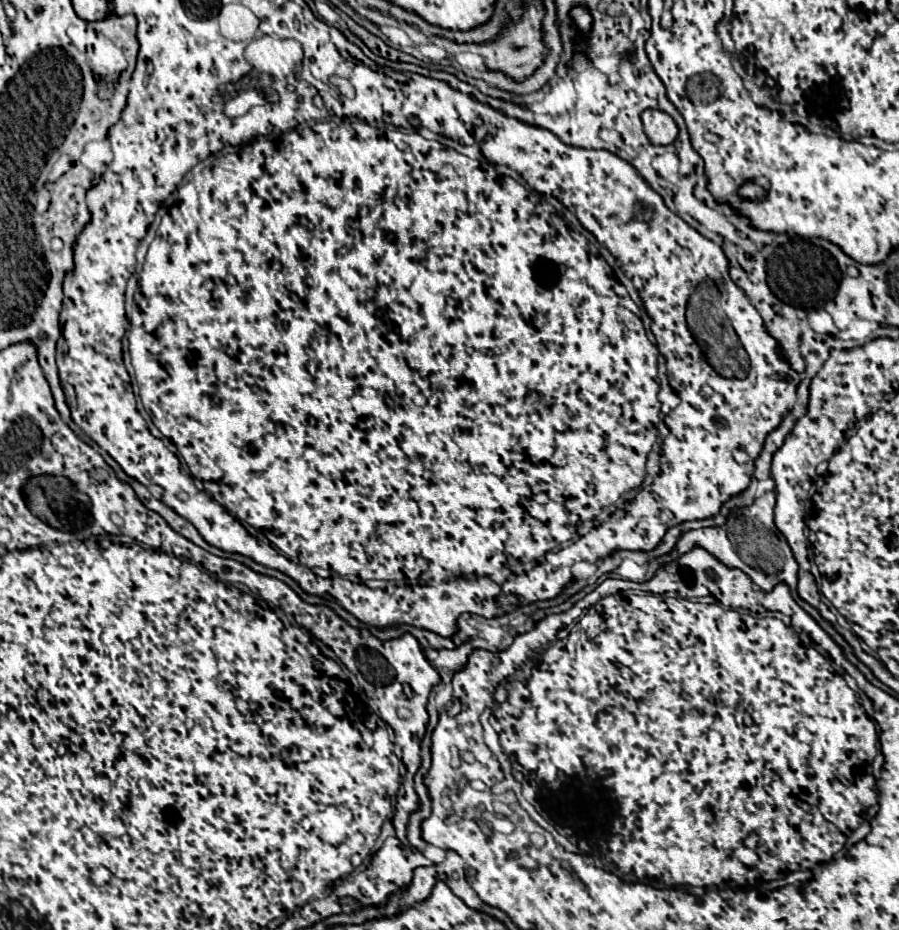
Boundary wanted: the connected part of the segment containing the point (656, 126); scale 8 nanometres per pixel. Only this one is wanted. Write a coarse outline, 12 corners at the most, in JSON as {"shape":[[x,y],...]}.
{"shape":[[658,109],[642,115],[644,133],[652,145],[668,145],[678,127]]}

